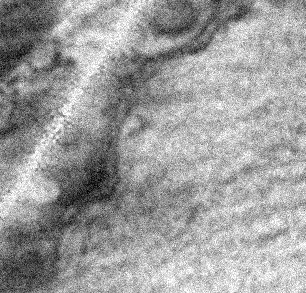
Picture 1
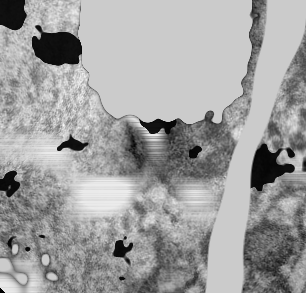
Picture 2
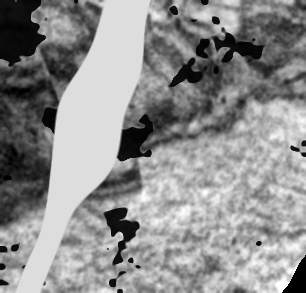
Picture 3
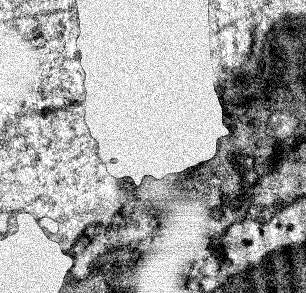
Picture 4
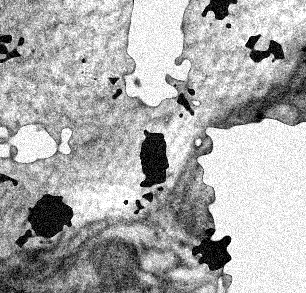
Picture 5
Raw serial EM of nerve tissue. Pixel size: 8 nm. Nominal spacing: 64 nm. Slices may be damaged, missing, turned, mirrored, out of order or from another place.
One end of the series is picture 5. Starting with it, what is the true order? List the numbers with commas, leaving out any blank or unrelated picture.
5, 1, 4, 3, 2

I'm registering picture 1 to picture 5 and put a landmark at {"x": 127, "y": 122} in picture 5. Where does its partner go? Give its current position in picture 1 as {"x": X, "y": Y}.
{"x": 189, "y": 169}

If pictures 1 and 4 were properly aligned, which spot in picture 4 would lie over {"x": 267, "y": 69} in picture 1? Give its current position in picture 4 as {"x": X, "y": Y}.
{"x": 28, "y": 197}

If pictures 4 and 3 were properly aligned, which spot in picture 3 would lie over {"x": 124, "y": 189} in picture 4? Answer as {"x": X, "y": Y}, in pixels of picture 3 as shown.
{"x": 226, "y": 112}

